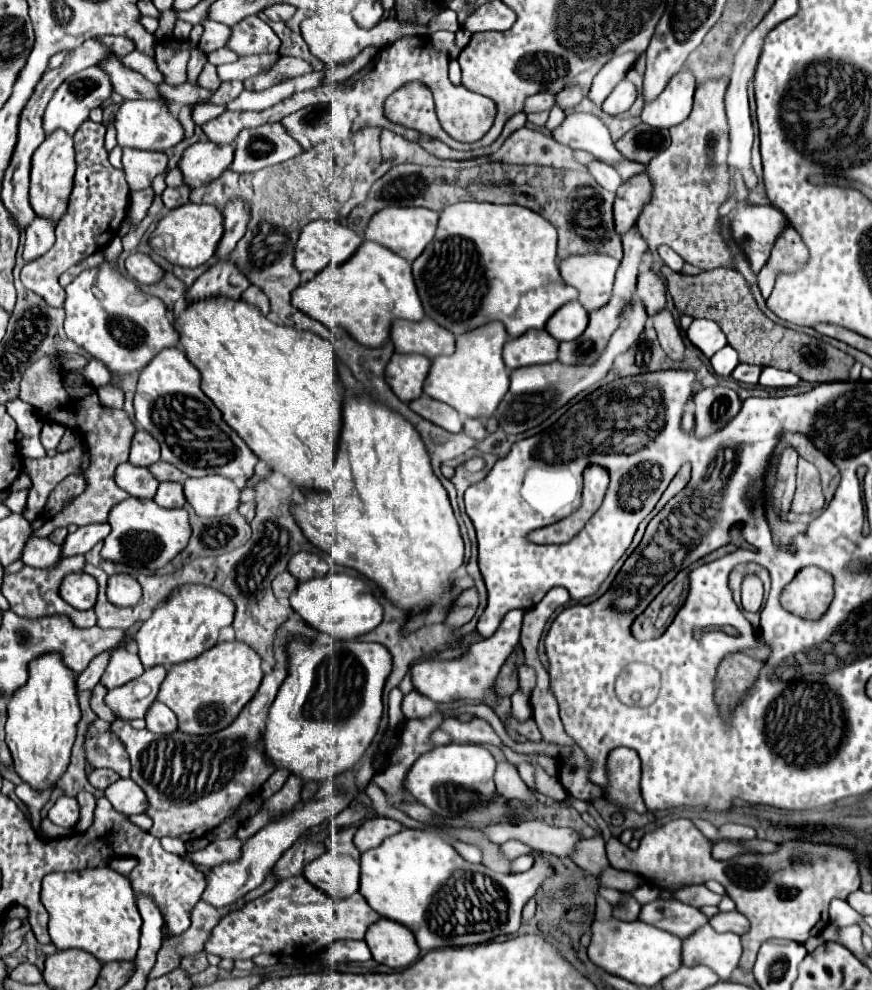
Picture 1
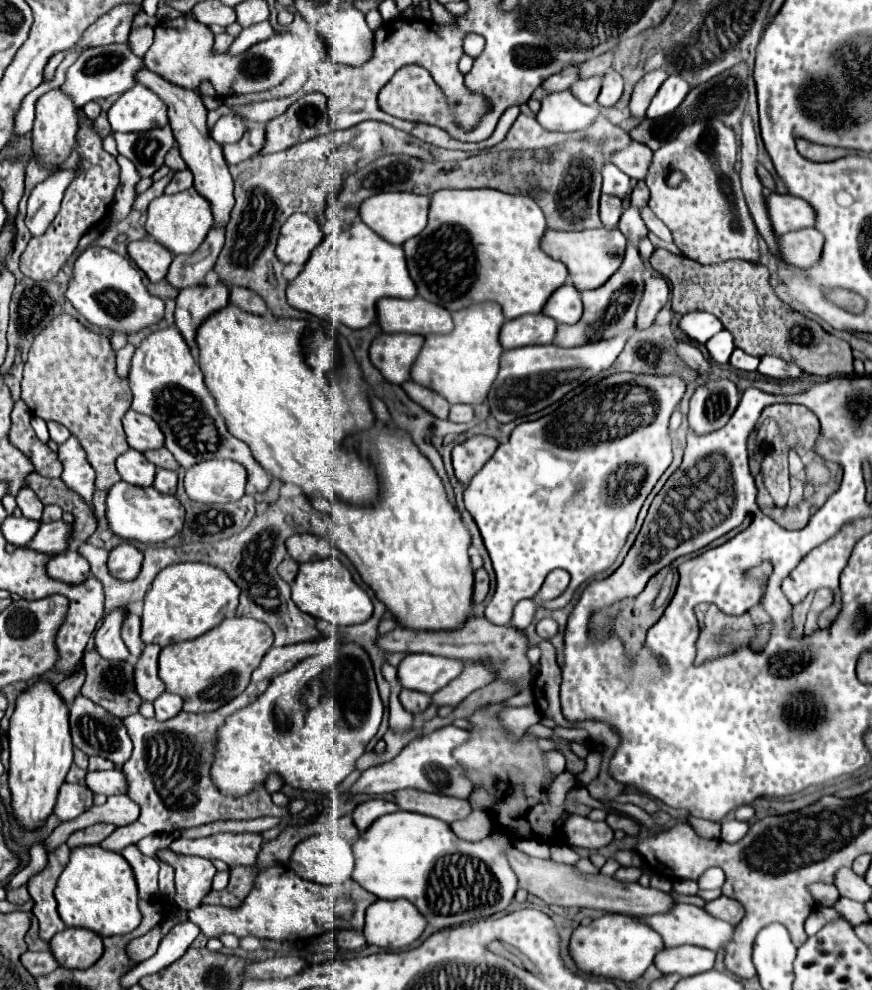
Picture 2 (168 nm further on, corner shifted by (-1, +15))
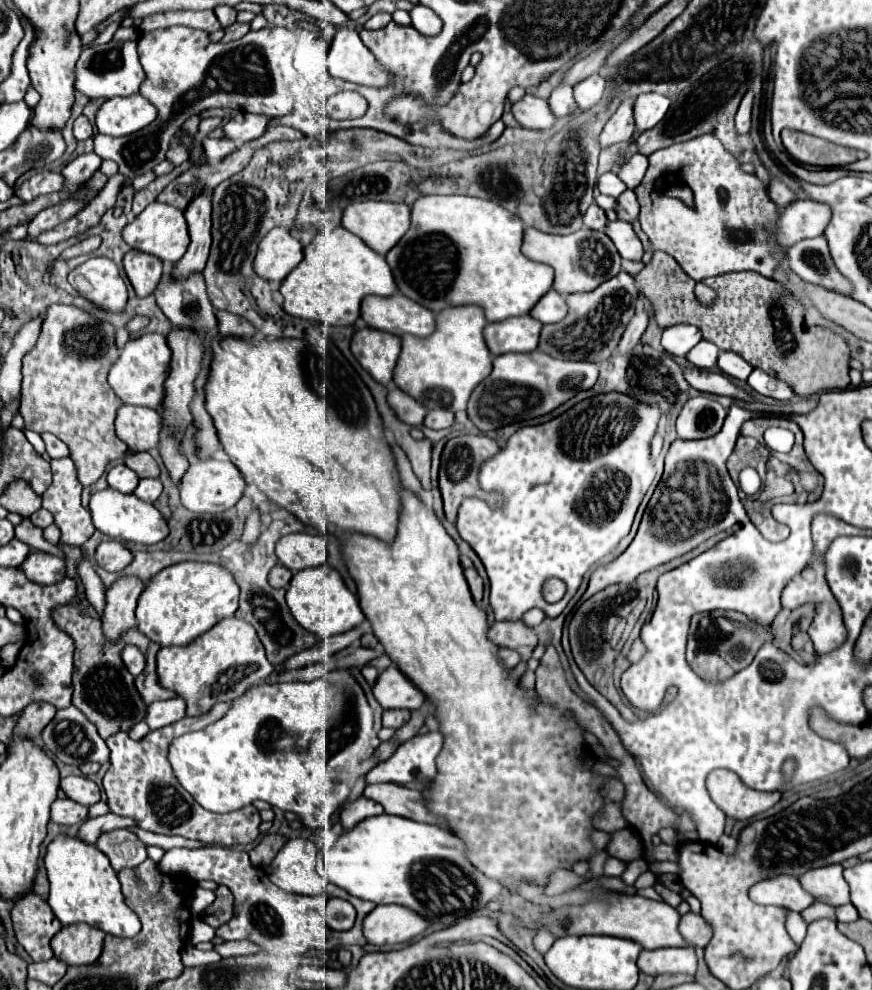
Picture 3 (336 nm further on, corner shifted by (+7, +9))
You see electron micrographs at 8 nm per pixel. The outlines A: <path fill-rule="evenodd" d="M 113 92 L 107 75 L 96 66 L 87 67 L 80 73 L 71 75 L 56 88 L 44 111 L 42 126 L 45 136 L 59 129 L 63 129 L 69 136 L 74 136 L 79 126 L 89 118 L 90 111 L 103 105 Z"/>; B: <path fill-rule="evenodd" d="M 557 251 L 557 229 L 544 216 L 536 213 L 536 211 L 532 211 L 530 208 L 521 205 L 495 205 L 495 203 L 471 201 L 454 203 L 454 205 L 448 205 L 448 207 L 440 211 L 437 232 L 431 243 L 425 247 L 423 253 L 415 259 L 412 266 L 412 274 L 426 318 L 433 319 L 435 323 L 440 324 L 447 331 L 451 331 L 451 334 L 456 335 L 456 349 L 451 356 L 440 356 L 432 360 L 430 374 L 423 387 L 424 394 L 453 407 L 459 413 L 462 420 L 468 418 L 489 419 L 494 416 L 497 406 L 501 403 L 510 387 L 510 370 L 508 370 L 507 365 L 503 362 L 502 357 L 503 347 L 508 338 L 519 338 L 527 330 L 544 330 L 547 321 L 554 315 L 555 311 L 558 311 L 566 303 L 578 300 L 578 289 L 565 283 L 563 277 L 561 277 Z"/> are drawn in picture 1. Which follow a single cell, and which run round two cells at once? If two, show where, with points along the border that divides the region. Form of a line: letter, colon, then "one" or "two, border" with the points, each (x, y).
A: one
B: two, border (456, 336), (491, 320), (498, 320), (504, 326), (508, 337)

